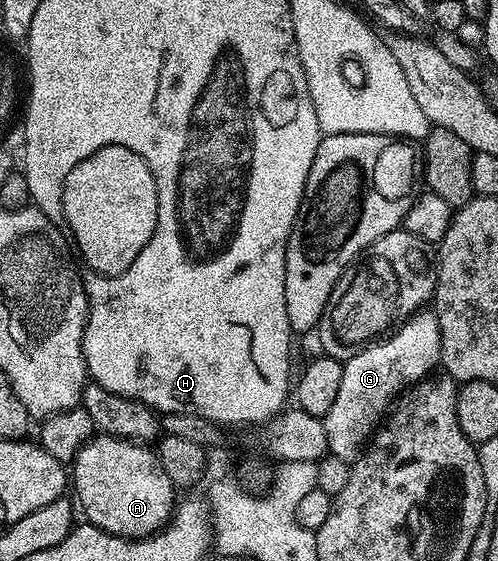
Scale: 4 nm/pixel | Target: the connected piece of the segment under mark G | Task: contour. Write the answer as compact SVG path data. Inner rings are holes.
M424 308L415 311L390 336L368 346L357 356L346 359L337 399L323 418L328 453L348 464L356 460L394 398L428 377L434 371L431 369L440 365L440 352L439 321L434 309Z

